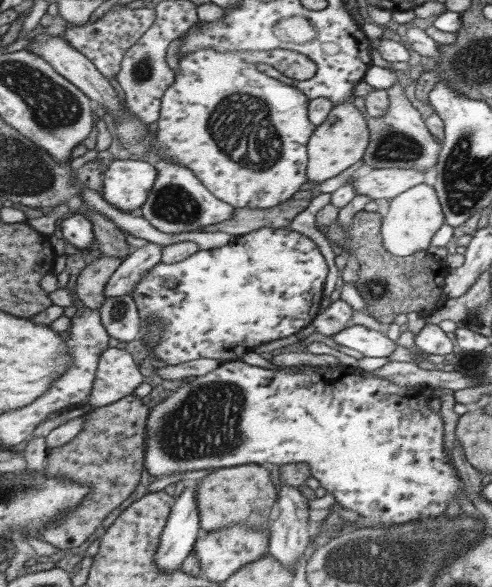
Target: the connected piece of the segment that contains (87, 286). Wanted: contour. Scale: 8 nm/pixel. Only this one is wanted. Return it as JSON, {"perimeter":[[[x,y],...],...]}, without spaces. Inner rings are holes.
{"perimeter":[[[100,253],[78,273],[73,290],[85,308],[99,310],[104,299],[103,290],[106,281],[121,261],[118,257],[109,257]]]}

